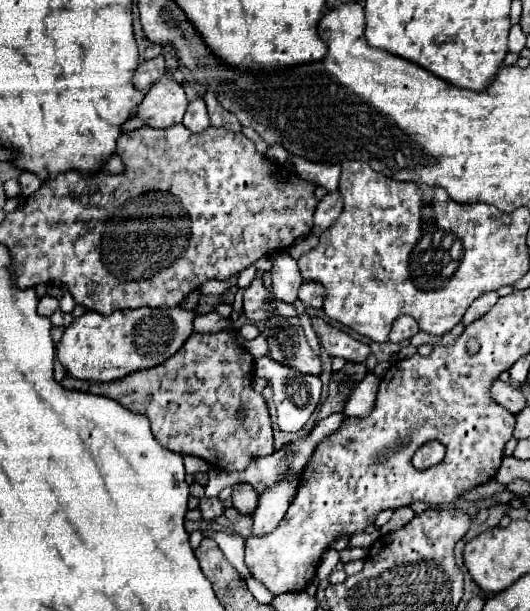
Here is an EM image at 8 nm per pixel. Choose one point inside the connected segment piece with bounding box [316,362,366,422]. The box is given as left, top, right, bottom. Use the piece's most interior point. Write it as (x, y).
(344, 381)

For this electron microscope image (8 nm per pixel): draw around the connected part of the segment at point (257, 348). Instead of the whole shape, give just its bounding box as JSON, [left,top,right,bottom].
[246,334,268,358]

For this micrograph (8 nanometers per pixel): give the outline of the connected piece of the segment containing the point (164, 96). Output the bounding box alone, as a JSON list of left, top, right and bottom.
[138,74,186,128]

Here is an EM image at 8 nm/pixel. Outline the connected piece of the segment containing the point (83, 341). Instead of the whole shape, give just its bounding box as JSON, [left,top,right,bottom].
[56,306,196,382]

